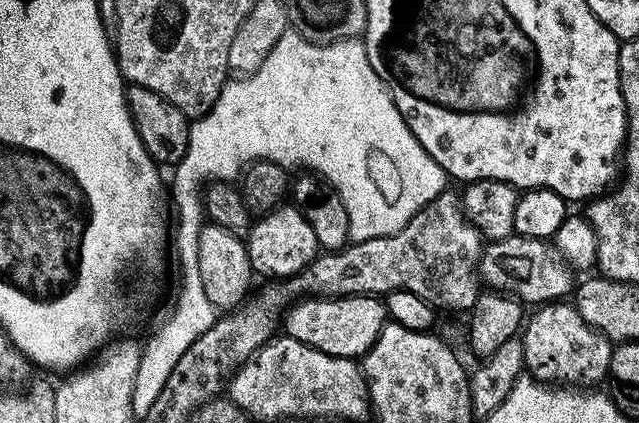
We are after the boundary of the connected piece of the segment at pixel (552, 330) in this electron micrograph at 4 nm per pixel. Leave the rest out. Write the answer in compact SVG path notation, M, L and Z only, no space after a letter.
M551 302L533 309L520 332L524 350L524 368L533 379L551 386L598 386L607 379L614 344L600 330L588 326L570 302Z

